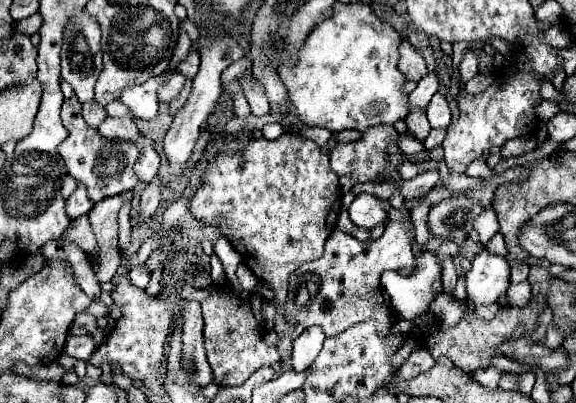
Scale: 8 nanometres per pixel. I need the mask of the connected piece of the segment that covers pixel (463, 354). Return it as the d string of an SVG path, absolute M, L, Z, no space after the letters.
M533 265L531 267L531 273L529 273L529 283L533 287L533 301L523 307L523 309L517 309L517 307L505 307L501 313L497 313L495 319L491 321L483 321L479 319L475 313L465 313L461 323L457 323L455 327L445 327L441 325L439 319L435 319L435 323L431 323L429 327L421 329L419 333L419 345L427 347L431 351L431 355L435 359L439 359L441 355L449 357L459 369L463 369L465 373L471 373L475 369L485 369L489 367L489 361L491 357L499 355L497 353L497 347L509 339L509 335L513 333L515 327L523 325L525 331L533 331L537 327L537 317L539 313L545 309L547 305L547 291L549 291L549 283L551 283L551 273L549 269L541 267L541 265Z

